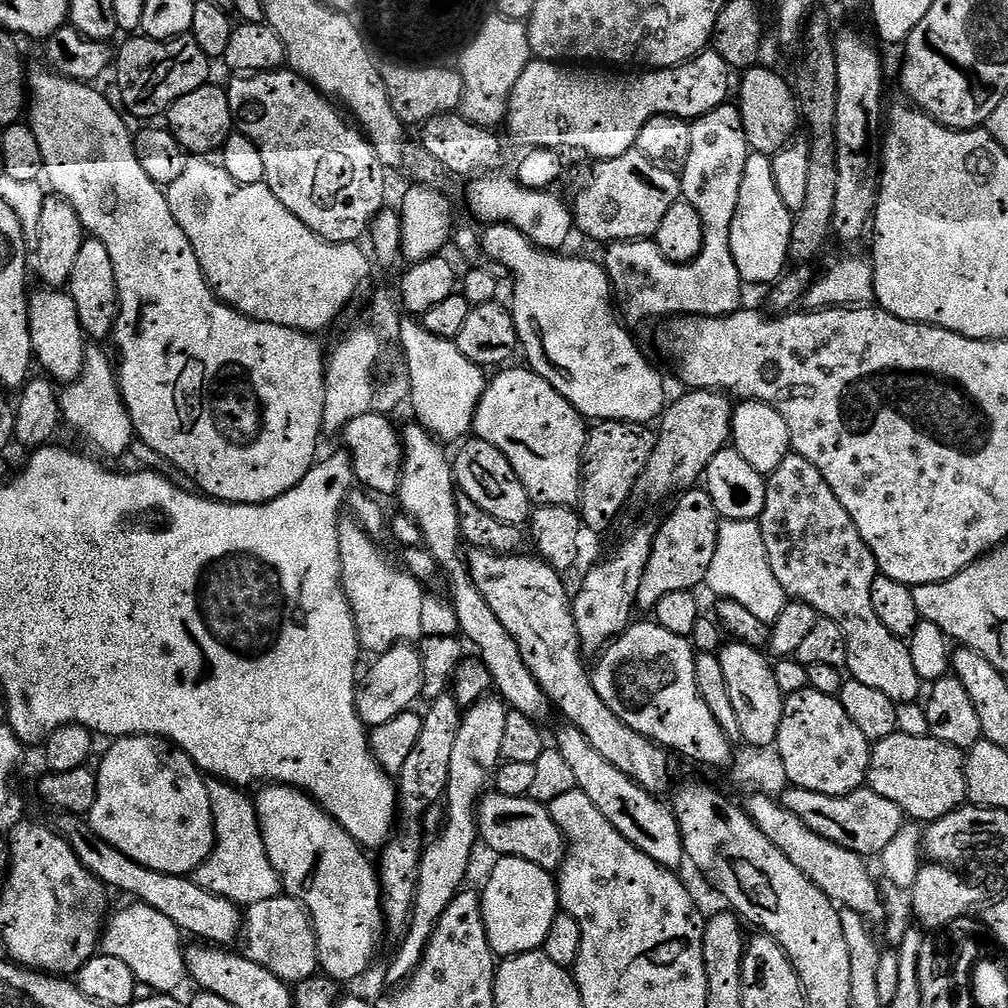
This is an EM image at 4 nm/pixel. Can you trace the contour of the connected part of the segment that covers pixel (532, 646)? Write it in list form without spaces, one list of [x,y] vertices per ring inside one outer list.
[[[472,548],[467,553],[468,573],[474,578],[482,598],[498,614],[498,622],[506,626],[510,638],[518,642],[522,662],[538,682],[538,686],[554,703],[567,723],[574,725],[590,742],[590,746],[610,766],[618,766],[626,778],[638,782],[648,792],[664,794],[671,786],[671,770],[668,769],[669,753],[653,740],[638,734],[626,722],[622,722],[598,698],[589,665],[584,665],[585,653],[580,650],[580,639],[572,613],[570,588],[564,585],[565,577],[551,568],[545,560],[535,554],[513,554],[499,556],[496,552],[487,552],[481,548]]]

